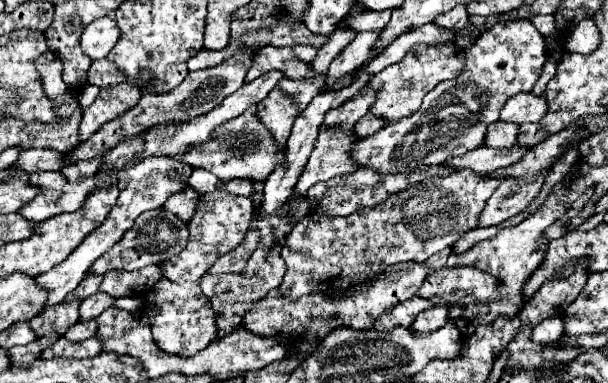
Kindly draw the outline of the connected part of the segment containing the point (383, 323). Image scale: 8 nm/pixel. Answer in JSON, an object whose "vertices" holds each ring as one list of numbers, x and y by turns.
{"vertices":[[412,296,410,300,398,304,398,306,392,308,390,312,384,312,384,316,380,316,372,328,376,328,378,332,392,332,392,328,396,328,396,326,410,328,412,320,414,320,422,310,432,308,432,306,434,306,432,300,424,300,424,298,420,298,420,296]]}

